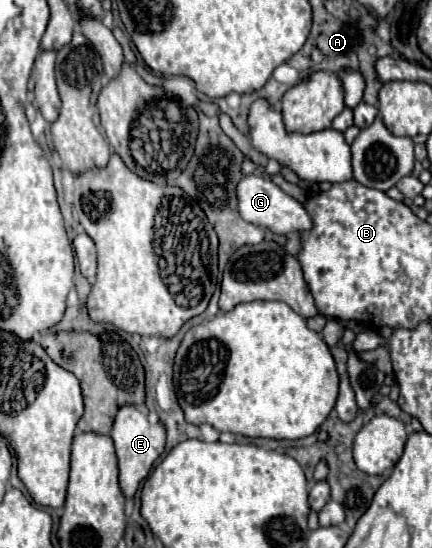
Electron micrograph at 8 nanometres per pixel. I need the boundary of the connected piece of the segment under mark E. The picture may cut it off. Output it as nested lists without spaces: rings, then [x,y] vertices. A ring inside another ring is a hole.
[[[125,405],[119,409],[113,429],[111,429],[111,439],[115,443],[117,459],[119,459],[119,485],[127,501],[133,501],[135,491],[139,489],[139,483],[149,475],[153,463],[161,457],[165,449],[165,427],[161,423],[149,423],[147,409],[143,407],[133,407]]]

